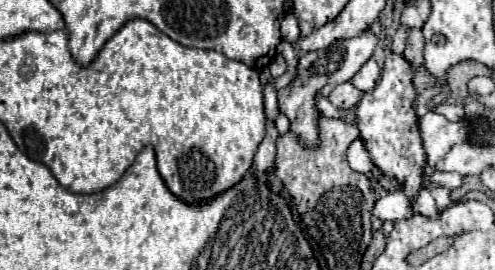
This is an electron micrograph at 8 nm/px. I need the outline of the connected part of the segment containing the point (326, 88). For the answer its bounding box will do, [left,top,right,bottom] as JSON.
[278,29,378,145]

